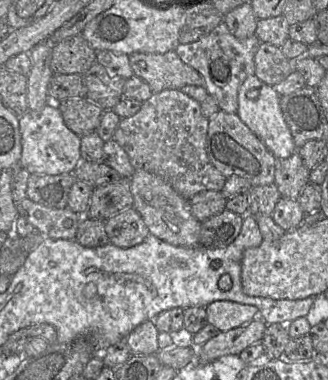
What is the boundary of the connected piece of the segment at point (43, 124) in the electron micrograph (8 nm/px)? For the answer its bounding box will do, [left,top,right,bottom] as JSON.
[19,102,82,175]

